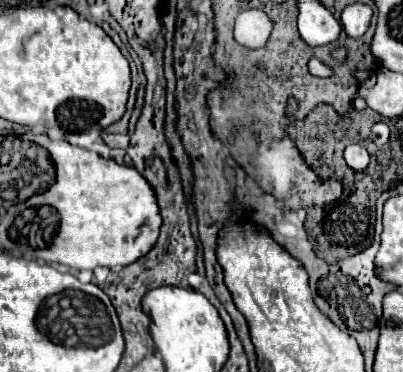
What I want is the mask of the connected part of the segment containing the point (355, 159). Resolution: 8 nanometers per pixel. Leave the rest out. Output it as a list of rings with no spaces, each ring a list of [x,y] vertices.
[[[349,144],[343,152],[343,158],[347,162],[349,168],[353,170],[365,170],[367,164],[369,164],[369,154],[367,154],[367,148],[361,146],[361,144]]]

